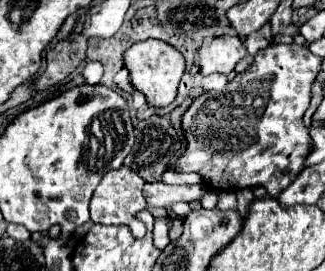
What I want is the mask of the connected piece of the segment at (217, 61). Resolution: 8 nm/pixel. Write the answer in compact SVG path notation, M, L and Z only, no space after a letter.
M225 34L225 36L213 38L213 42L209 46L201 46L197 50L199 72L203 76L209 76L213 72L229 74L245 54L247 54L247 50L239 36Z

